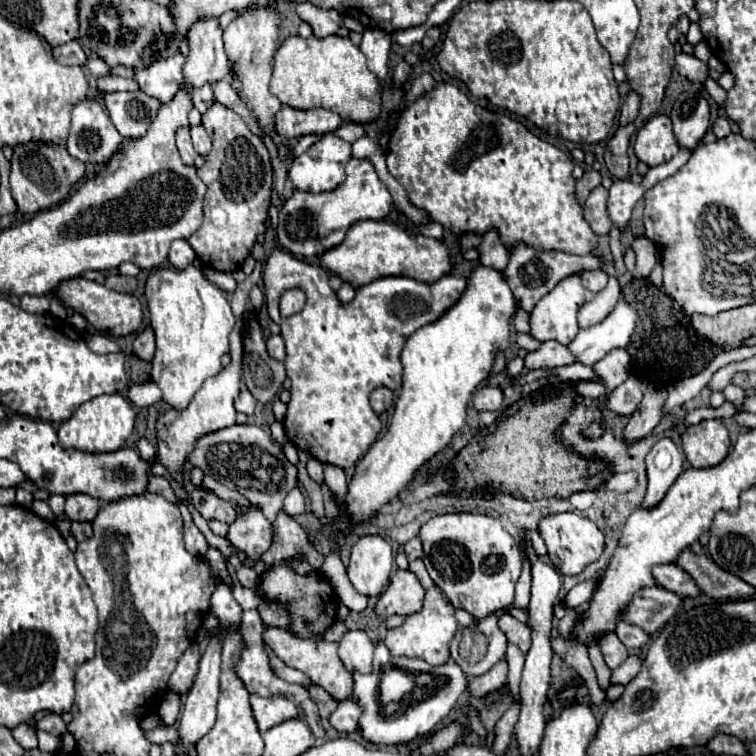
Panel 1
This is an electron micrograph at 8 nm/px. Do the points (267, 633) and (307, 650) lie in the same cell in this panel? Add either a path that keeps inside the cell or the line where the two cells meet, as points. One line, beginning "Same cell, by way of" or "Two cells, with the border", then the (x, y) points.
Same cell, by way of (287, 641)

